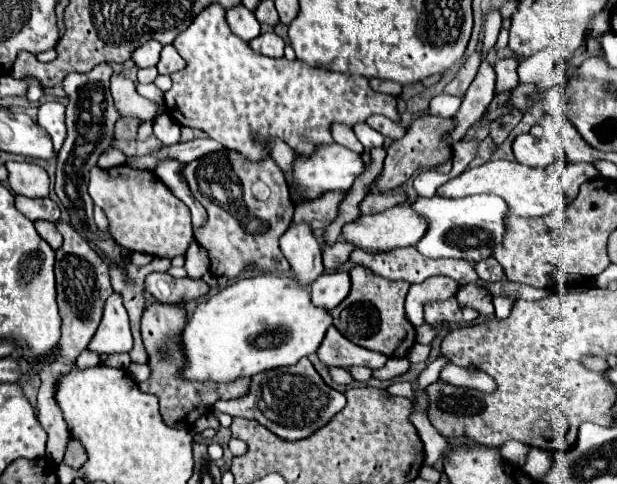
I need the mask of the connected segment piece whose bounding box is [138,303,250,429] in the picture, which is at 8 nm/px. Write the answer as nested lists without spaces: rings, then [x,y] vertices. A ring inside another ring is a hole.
[[[150,305],[144,309],[144,315],[142,315],[142,341],[146,345],[146,353],[148,353],[148,365],[152,369],[152,375],[148,381],[140,383],[138,387],[146,393],[152,393],[152,395],[158,395],[160,399],[160,413],[162,413],[162,419],[166,425],[170,427],[180,427],[180,423],[184,425],[184,429],[190,427],[190,423],[194,423],[200,415],[206,413],[206,407],[212,407],[218,399],[240,399],[240,395],[246,395],[248,393],[248,385],[250,385],[250,379],[236,379],[232,383],[190,383],[190,381],[182,381],[178,379],[178,369],[180,365],[184,363],[184,355],[182,355],[182,347],[180,347],[180,329],[184,327],[186,323],[186,311],[180,307],[180,305]]]

